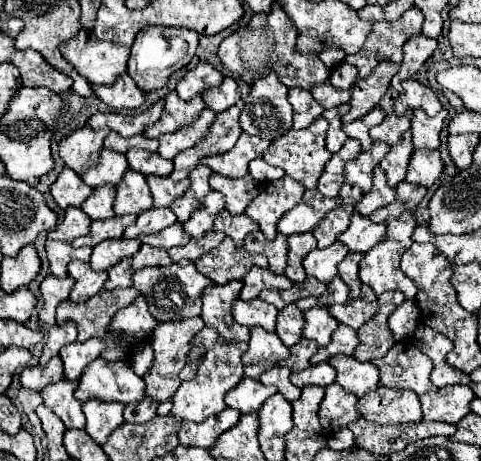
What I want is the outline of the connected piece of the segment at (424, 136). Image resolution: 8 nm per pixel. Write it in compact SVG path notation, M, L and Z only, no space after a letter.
M422 109L414 111L412 119L412 141L414 149L438 149L440 147L440 129L448 111L442 109L436 117L428 117Z

